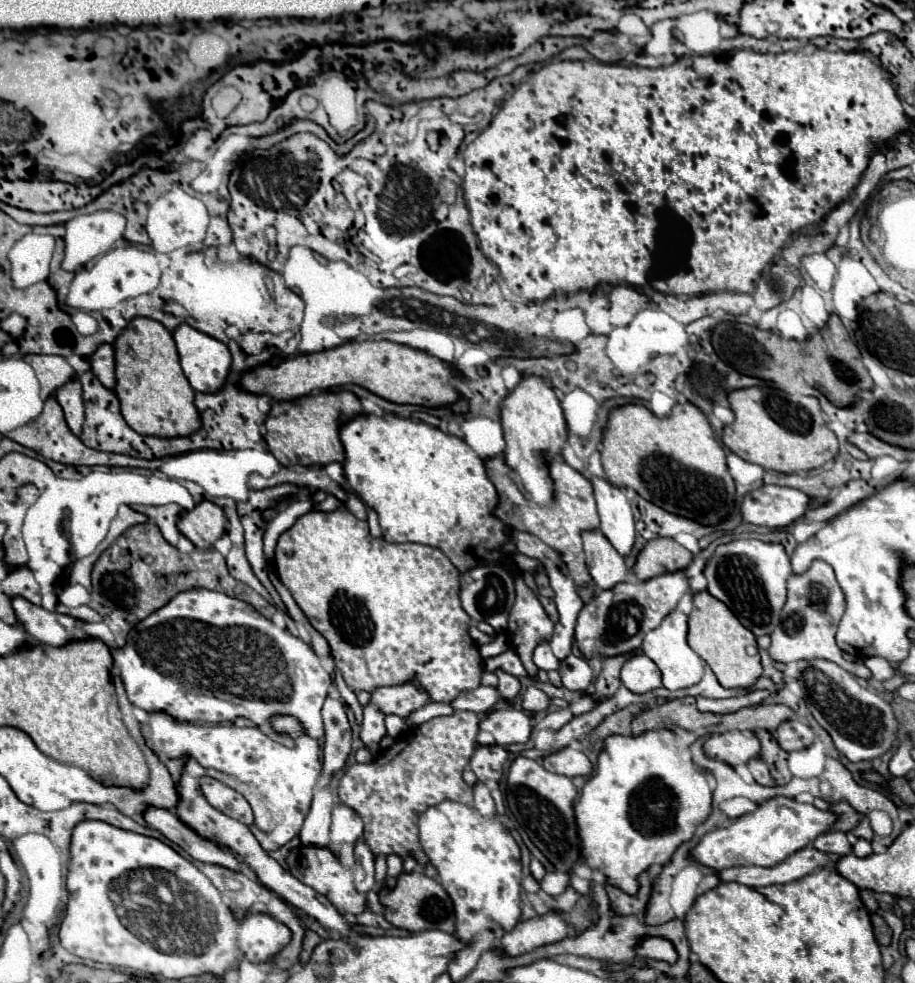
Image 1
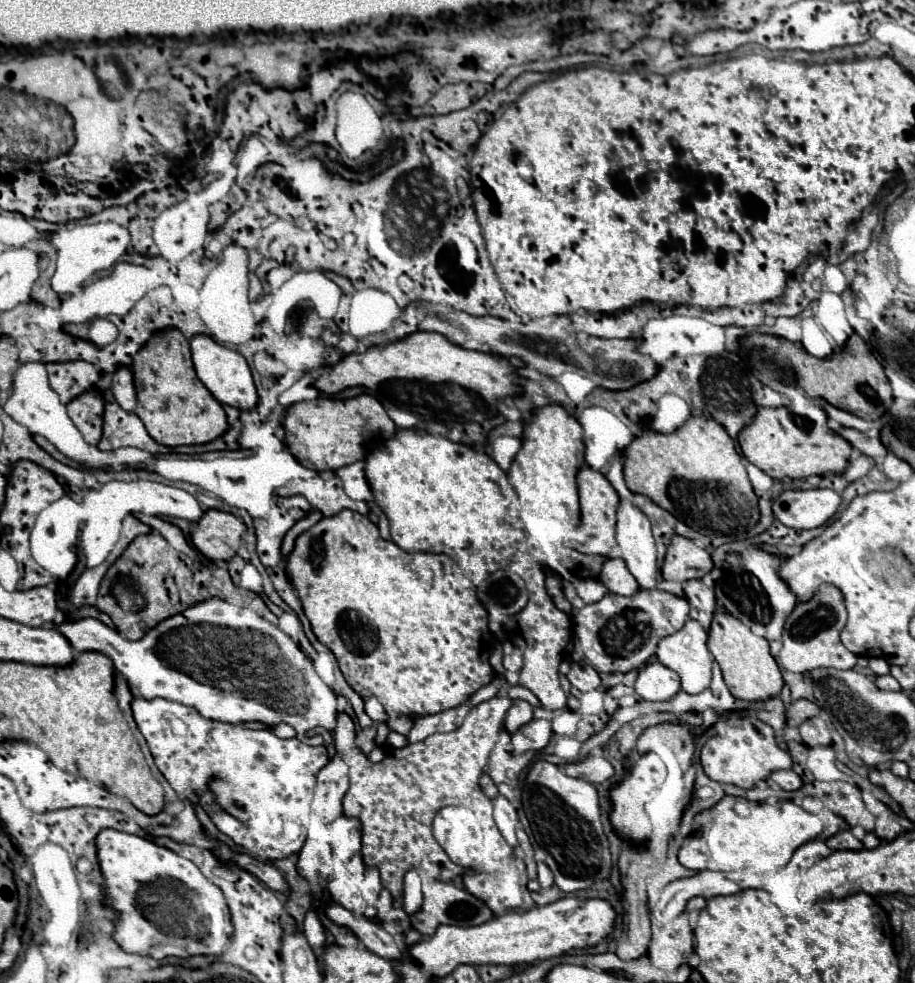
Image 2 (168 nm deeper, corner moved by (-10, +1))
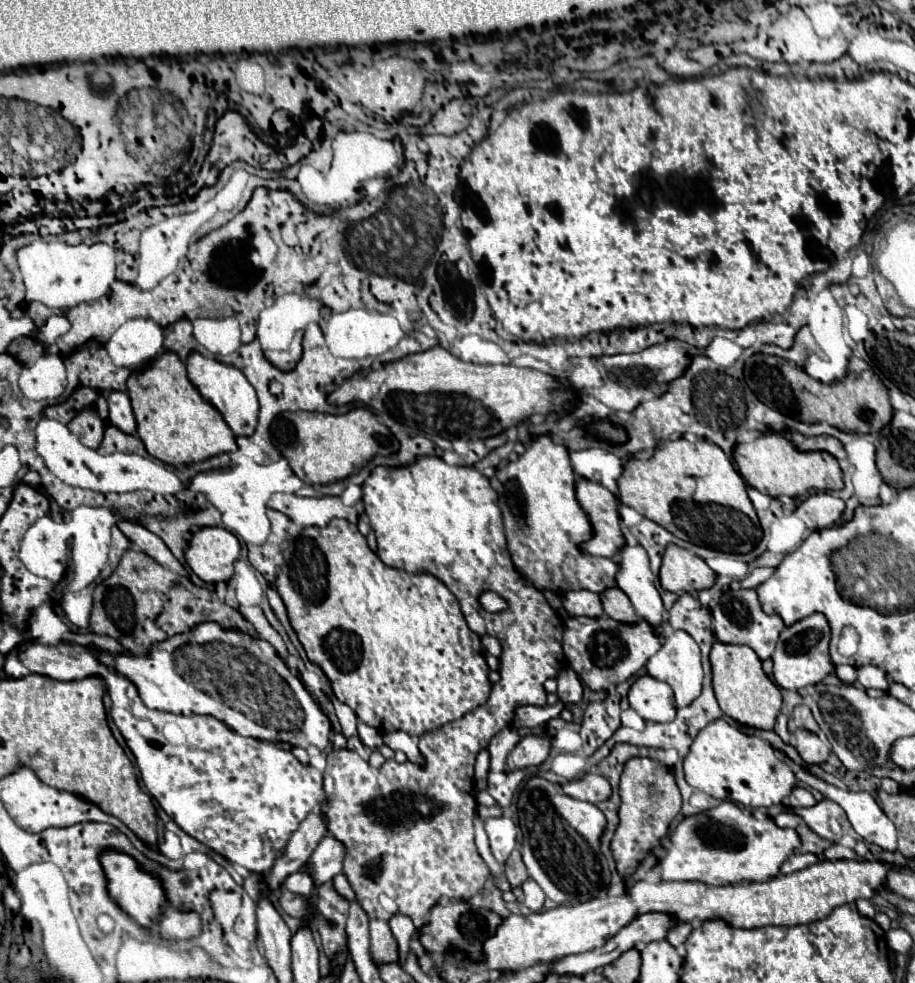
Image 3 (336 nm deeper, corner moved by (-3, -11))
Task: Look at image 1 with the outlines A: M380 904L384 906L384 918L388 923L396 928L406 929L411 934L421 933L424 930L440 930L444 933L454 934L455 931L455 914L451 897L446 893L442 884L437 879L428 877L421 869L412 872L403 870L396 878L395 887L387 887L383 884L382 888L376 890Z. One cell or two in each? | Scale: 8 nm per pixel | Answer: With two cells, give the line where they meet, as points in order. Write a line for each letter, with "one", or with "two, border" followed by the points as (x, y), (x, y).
A: one

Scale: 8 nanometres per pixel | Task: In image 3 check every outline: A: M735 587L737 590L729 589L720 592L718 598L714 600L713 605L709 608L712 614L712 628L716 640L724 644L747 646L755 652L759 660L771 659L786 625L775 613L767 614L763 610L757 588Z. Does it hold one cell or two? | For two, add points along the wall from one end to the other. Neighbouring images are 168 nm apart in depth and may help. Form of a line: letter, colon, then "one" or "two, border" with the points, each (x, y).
A: one

